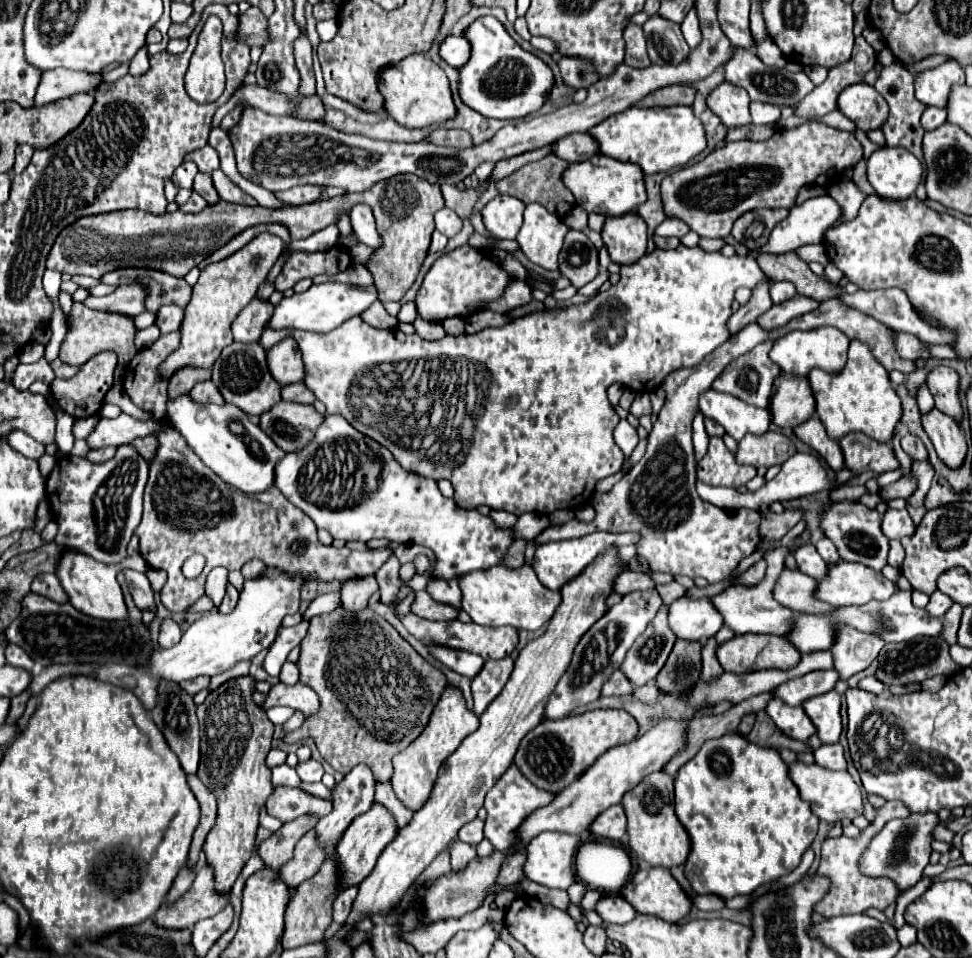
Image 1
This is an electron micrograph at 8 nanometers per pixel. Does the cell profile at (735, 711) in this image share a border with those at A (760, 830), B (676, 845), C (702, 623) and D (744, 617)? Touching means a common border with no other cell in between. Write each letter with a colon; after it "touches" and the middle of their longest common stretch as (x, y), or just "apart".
A: touches (700, 748)
B: touches (667, 773)
C: apart
D: apart

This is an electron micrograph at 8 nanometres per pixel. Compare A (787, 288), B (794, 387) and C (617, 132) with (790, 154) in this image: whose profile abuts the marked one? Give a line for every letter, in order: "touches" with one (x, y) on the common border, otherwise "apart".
A: apart
B: apart
C: touches (676, 168)

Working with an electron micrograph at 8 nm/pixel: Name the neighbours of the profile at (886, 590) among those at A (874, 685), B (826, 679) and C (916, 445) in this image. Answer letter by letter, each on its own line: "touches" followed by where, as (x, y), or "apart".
A: apart
B: apart
C: apart

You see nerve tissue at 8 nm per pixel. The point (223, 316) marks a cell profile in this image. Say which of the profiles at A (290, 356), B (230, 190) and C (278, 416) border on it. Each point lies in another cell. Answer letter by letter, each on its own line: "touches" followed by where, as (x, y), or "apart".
A: apart
B: apart
C: apart

